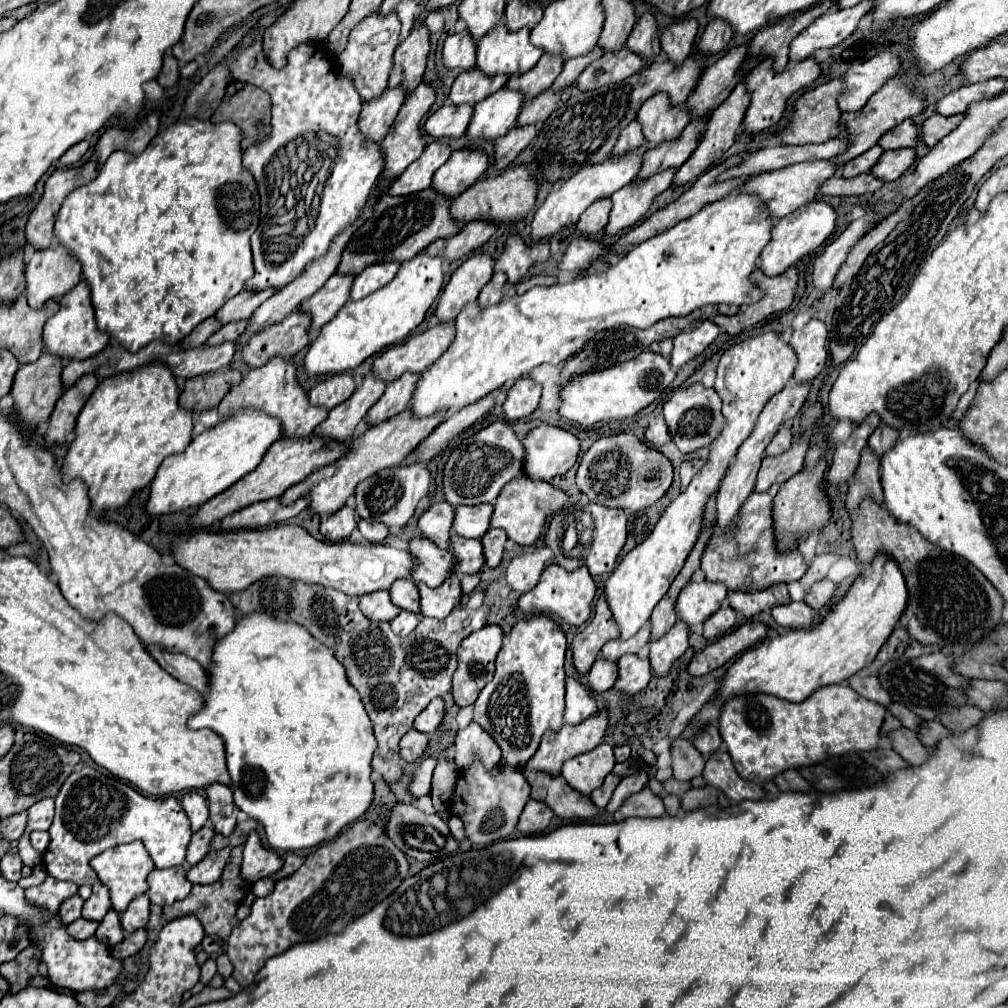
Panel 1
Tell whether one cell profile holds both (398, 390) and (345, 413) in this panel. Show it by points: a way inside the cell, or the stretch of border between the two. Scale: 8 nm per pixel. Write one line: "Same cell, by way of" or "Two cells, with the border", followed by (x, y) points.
Two cells, with the border (363, 425), (362, 420), (365, 418), (367, 411), (369, 411), (369, 409), (371, 409), (371, 407), (383, 396), (383, 393), (386, 389), (386, 384)

